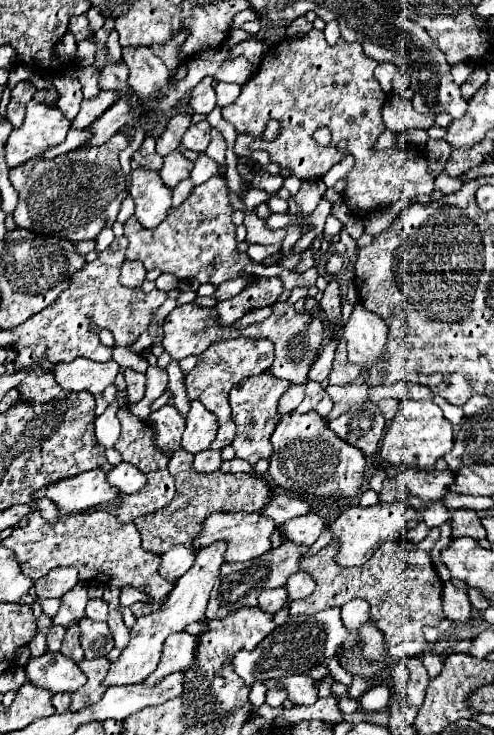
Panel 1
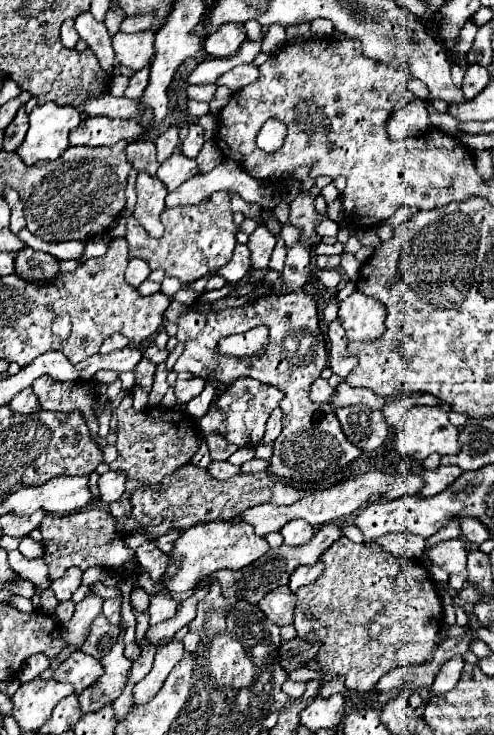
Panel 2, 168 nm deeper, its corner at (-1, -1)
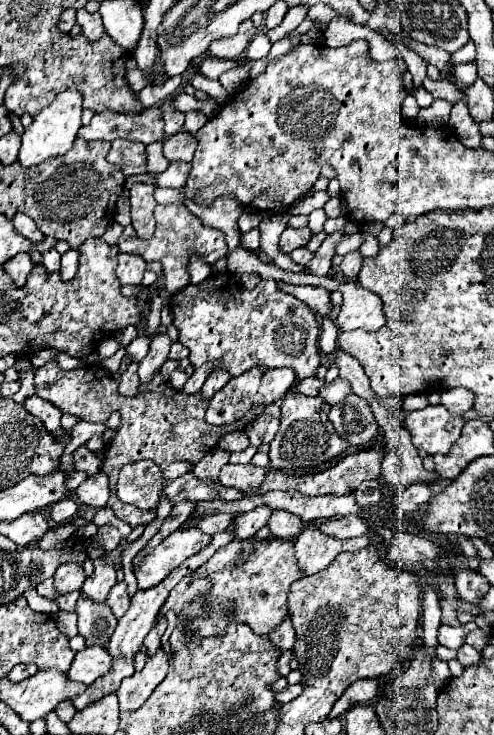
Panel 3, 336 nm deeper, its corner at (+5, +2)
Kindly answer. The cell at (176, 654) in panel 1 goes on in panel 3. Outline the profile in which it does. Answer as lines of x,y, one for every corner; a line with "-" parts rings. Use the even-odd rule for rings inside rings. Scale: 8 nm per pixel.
160,649
154,657
148,659
146,667
140,673
134,673
132,677
120,683
116,691
120,701
120,711
140,709
140,705
144,705
146,699
152,695
152,691
164,681
166,673
168,673
168,659

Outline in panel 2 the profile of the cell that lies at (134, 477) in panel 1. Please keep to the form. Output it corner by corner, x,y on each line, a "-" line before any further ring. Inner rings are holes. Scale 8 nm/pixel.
114,470
104,472
98,480
98,488
102,502
106,504
116,502
126,490
126,472
114,472

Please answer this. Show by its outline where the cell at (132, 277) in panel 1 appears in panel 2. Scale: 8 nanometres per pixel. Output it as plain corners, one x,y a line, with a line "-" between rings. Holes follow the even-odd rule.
130,260
128,268
126,268
126,282
130,286
138,288
148,278
148,274
150,274
150,268
144,260

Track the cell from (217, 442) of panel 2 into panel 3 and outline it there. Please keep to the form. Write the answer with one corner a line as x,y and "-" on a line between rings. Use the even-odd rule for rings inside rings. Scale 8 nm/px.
244,430
230,432
218,443
218,449
224,451
244,451
246,447
250,447
250,441

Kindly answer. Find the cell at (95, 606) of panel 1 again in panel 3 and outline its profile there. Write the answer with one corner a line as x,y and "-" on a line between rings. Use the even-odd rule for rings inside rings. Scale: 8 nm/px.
116,583
116,587
112,587
108,599
106,599
112,607
112,613
116,615
116,619
120,619
128,607
130,607
130,595
128,595
128,585
126,583

